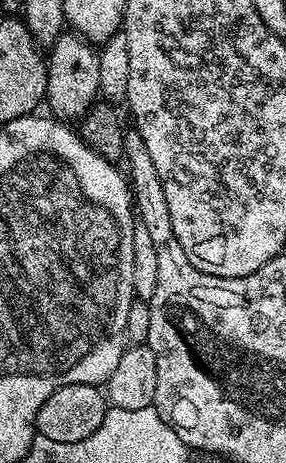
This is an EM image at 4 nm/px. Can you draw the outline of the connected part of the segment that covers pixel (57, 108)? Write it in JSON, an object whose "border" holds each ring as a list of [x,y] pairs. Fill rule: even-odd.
{"border":[[[66,31],[55,39],[53,45],[47,49],[47,91],[45,101],[48,112],[52,116],[66,122],[73,123],[85,116],[85,112],[98,100],[101,88],[99,87],[99,52],[95,48],[94,42],[81,36],[76,31]]]}

